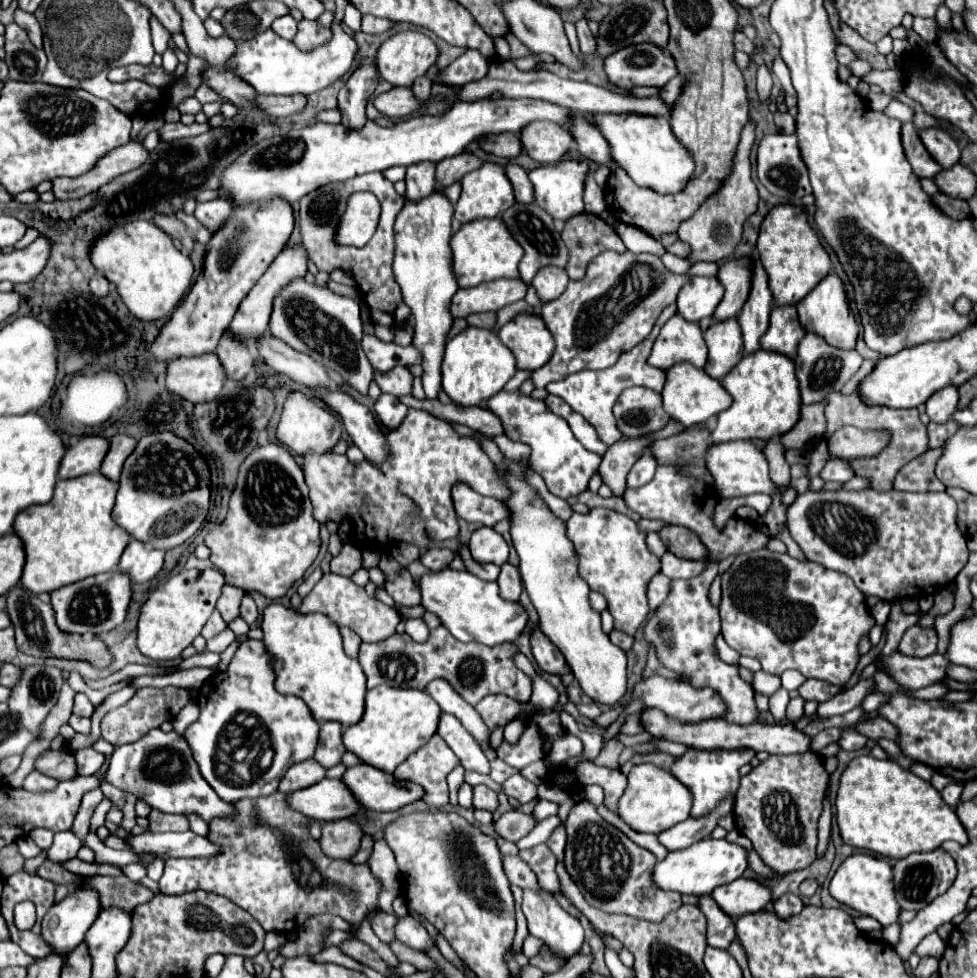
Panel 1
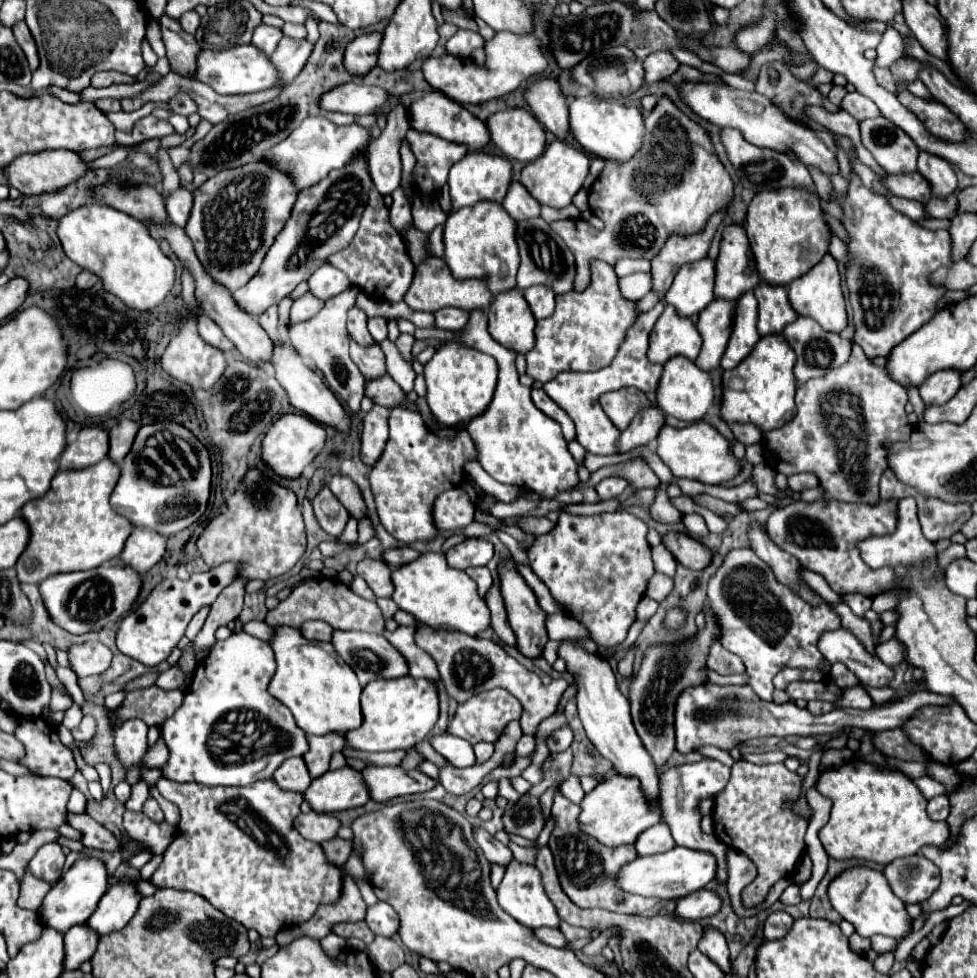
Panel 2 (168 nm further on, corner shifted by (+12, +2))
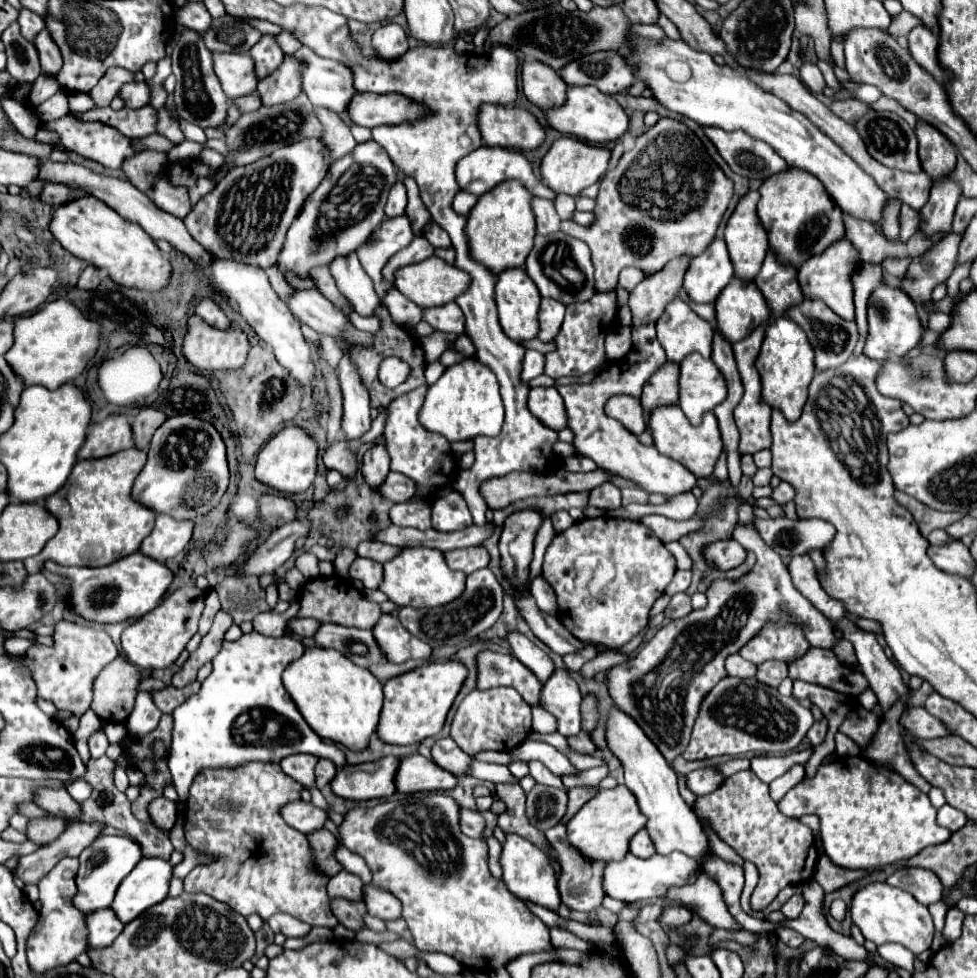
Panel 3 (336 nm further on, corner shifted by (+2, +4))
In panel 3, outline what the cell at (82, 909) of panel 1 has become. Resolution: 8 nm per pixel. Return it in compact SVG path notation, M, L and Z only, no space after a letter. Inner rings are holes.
M100 835L92 841L90 847L86 847L80 855L80 869L76 875L76 885L78 885L78 893L74 897L74 905L84 913L92 913L96 909L104 909L110 907L116 895L118 885L122 883L122 879L140 863L142 859L142 849L140 845L126 835ZM96 853L104 853L104 863L96 865L92 859Z

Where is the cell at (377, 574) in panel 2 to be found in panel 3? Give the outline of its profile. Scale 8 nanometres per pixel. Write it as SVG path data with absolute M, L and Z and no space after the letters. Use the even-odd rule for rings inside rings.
M356 557L348 569L350 581L362 581L366 589L376 589L382 581L382 565L364 557Z

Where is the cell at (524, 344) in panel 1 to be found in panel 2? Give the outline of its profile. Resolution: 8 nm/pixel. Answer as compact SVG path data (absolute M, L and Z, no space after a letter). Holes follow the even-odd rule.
M514 289L504 295L496 295L488 311L488 333L500 345L514 353L526 355L534 343L536 319L522 297L522 291Z

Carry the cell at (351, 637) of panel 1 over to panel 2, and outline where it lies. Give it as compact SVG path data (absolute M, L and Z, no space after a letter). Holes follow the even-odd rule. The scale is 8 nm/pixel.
M308 621L308 623L304 623L304 627L300 627L300 631L304 631L304 637L308 637L308 639L332 641L334 629L326 621Z

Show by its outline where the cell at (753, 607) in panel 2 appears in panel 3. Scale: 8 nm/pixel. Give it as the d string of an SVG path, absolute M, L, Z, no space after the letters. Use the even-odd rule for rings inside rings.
M768 625L762 633L758 633L758 637L748 641L740 649L740 655L754 665L760 665L768 659L792 663L794 659L802 657L802 653L806 653L808 647L810 645L804 639L802 629L798 629L798 625Z

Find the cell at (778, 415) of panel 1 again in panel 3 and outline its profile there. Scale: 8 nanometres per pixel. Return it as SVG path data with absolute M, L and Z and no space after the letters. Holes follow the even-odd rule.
M784 315L770 321L764 333L760 355L756 359L756 369L762 377L762 399L770 407L780 409L788 421L796 421L808 399L808 385L816 373L814 353L806 333L802 333L802 329Z

